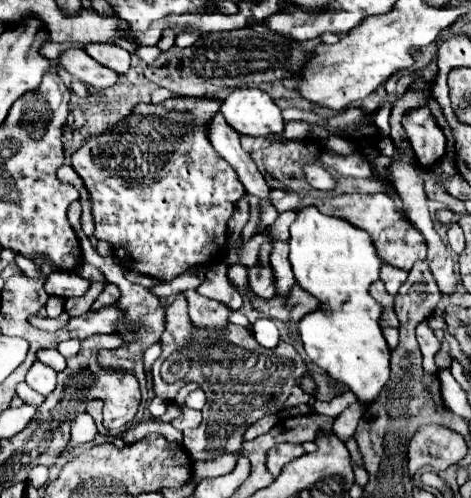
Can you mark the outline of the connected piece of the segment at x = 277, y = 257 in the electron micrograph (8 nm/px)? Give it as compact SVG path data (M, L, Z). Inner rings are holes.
M281 241L273 243L271 267L273 267L273 275L275 275L277 293L287 295L291 285L295 283L295 277L291 273L291 265L289 265L289 245L287 243L281 243Z

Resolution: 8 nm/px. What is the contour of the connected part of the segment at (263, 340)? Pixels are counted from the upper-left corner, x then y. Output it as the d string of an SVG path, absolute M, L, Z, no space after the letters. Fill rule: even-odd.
M259 317L253 323L251 331L253 331L255 339L259 341L259 345L263 345L267 349L273 349L279 343L279 329L277 329L277 325L269 317Z

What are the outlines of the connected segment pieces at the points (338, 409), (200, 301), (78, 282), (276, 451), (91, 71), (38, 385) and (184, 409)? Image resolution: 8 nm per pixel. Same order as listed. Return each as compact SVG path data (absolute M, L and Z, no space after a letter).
M347 392L342 396L337 396L329 402L316 401L312 406L312 412L327 415L330 417L339 416L348 406L357 401L353 392Z
M187 291L187 301L189 301L189 317L196 327L209 329L225 329L229 325L229 313L227 305L205 299L197 291Z
M55 271L47 277L45 281L45 291L49 295L59 295L59 297L79 297L87 291L89 281L79 277L77 273L67 273L67 271Z
M281 443L277 447L273 447L269 453L267 453L267 469L271 471L273 477L277 477L283 469L285 463L293 461L293 459L299 459L305 455L305 449L301 445L293 445L293 443Z
M67 49L59 57L59 63L71 75L75 75L81 83L85 83L89 87L97 87L97 89L113 87L117 83L117 79L119 79L119 75L113 69L107 69L107 67L99 65L83 49Z
M35 361L31 365L31 369L27 371L27 379L25 381L37 393L49 395L55 389L55 377L57 377L57 371L55 369L51 369L49 365L45 365L41 361Z
M175 403L179 409L181 409L181 417L177 417L171 421L171 424L176 429L187 429L187 427L197 427L199 423L201 423L201 411L197 411L197 409L191 409L191 407L187 407L187 405L179 405L179 403Z

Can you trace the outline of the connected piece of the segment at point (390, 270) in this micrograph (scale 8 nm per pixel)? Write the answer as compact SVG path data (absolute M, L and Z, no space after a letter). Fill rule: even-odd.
M383 263L383 267L381 267L381 281L385 283L387 293L391 293L391 295L397 295L399 287L406 281L407 276L408 272L403 271L403 269L397 269L393 265Z

